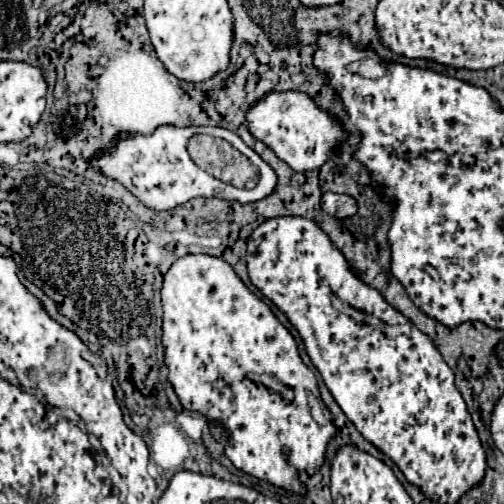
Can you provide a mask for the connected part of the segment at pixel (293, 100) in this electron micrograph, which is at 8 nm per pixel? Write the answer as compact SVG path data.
M270 92L250 108L246 118L250 122L250 132L296 172L320 168L328 160L332 148L346 138L340 122L320 110L314 100L302 92Z

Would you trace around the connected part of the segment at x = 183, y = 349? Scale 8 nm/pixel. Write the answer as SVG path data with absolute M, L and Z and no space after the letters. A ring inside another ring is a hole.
M186 254L178 258L164 274L160 300L164 308L164 362L168 366L168 382L172 384L180 404L186 410L204 414L208 422L218 424L226 430L228 442L224 444L224 454L238 470L272 486L306 496L306 486L300 482L300 472L312 476L324 464L326 446L334 438L336 426L332 422L320 426L310 416L306 386L314 384L312 380L316 380L316 376L302 362L290 330L272 314L270 306L264 300L260 300L246 288L246 284L236 276L234 268L228 262L210 254ZM264 372L270 372L278 380L286 382L294 390L294 400L284 402L270 388L248 378L248 374Z

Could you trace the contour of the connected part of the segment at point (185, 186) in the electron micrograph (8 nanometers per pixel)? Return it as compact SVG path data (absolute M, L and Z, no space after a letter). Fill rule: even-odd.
M160 126L156 132L144 136L144 134L132 134L132 132L118 132L116 144L108 152L96 152L90 158L90 166L96 168L102 176L112 178L120 182L130 194L134 194L146 208L150 210L172 210L180 204L186 204L188 200L196 196L214 196L214 198L224 198L224 200L236 200L236 202L256 202L264 196L268 196L274 186L276 186L276 174L274 170L252 150L248 148L242 138L236 132L230 132L226 128L218 126L188 126L188 128L178 128L178 126ZM194 134L210 134L210 136L220 136L226 142L230 142L234 148L238 148L258 170L260 170L260 180L256 188L252 190L238 190L230 184L224 184L222 180L216 180L214 176L206 174L200 170L188 156L186 152L186 142Z

